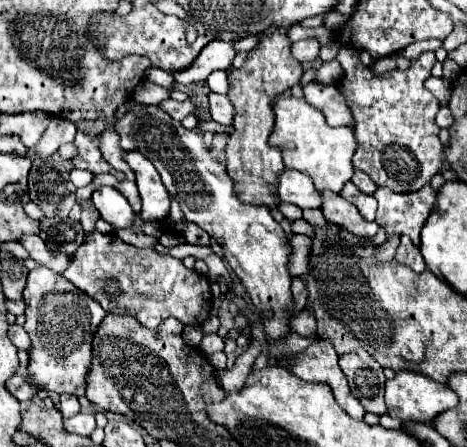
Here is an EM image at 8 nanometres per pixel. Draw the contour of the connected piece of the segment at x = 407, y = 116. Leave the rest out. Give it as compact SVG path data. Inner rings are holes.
M343 46L337 60L345 72L339 88L353 114L353 128L359 142L353 166L367 172L377 186L387 186L395 192L415 192L427 186L443 162L443 144L439 142L439 128L435 126L439 102L423 86L437 62L435 52L423 52L407 70L391 70L383 76L373 74L371 68L361 62L355 48Z

